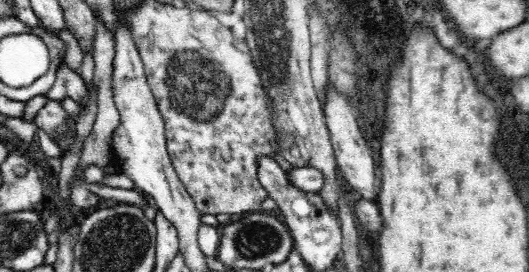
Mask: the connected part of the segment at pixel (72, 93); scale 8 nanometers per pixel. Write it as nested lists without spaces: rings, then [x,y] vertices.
[[[62,65],[56,72],[53,88],[45,96],[58,100],[73,99],[78,102],[83,111],[87,107],[93,90],[94,83],[92,81],[86,82],[80,73]]]

